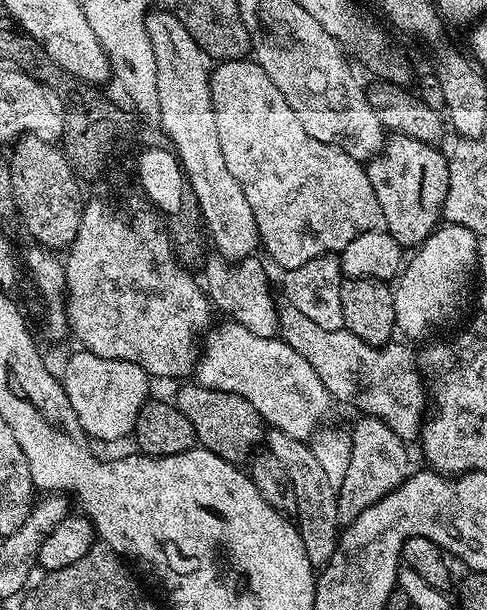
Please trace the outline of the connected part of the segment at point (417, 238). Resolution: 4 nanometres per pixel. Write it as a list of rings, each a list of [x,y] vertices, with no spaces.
[[[392,133],[384,141],[382,150],[366,163],[369,184],[373,184],[377,204],[381,204],[383,225],[393,240],[404,248],[421,245],[437,229],[443,217],[445,196],[449,192],[449,158],[439,150],[438,145]]]

